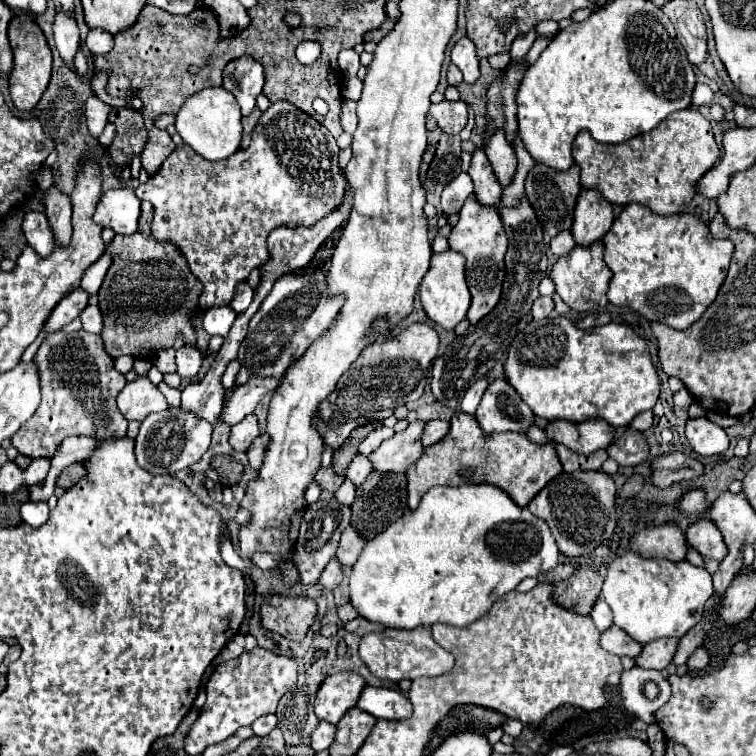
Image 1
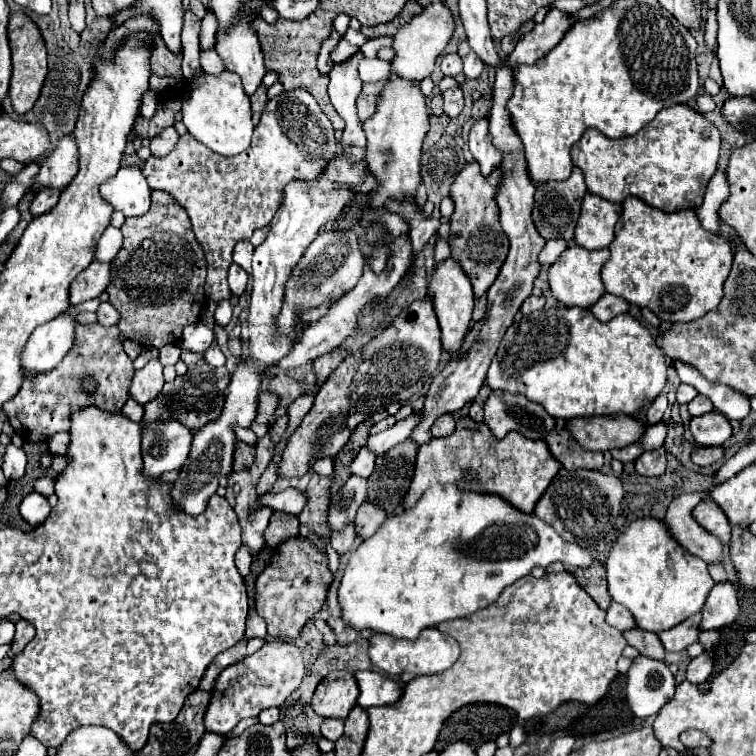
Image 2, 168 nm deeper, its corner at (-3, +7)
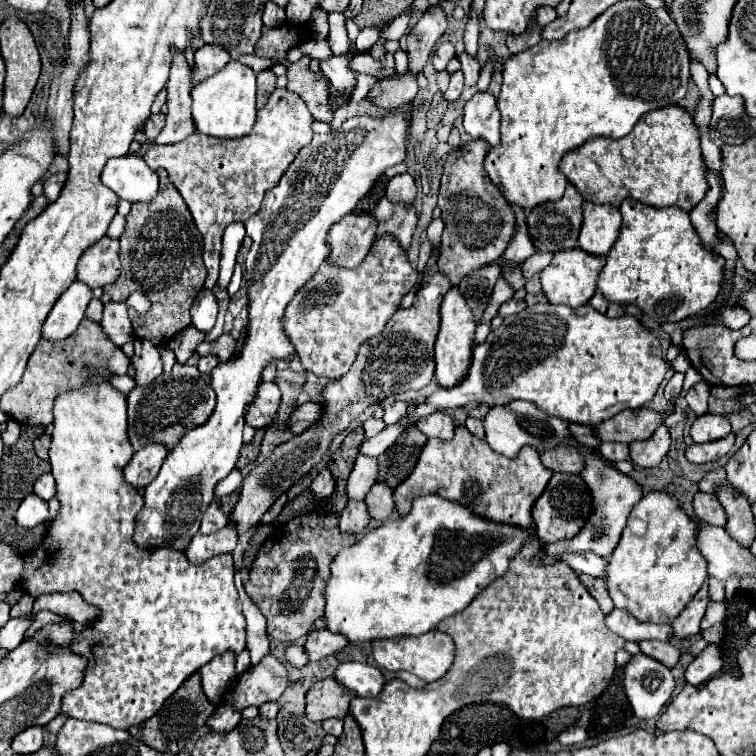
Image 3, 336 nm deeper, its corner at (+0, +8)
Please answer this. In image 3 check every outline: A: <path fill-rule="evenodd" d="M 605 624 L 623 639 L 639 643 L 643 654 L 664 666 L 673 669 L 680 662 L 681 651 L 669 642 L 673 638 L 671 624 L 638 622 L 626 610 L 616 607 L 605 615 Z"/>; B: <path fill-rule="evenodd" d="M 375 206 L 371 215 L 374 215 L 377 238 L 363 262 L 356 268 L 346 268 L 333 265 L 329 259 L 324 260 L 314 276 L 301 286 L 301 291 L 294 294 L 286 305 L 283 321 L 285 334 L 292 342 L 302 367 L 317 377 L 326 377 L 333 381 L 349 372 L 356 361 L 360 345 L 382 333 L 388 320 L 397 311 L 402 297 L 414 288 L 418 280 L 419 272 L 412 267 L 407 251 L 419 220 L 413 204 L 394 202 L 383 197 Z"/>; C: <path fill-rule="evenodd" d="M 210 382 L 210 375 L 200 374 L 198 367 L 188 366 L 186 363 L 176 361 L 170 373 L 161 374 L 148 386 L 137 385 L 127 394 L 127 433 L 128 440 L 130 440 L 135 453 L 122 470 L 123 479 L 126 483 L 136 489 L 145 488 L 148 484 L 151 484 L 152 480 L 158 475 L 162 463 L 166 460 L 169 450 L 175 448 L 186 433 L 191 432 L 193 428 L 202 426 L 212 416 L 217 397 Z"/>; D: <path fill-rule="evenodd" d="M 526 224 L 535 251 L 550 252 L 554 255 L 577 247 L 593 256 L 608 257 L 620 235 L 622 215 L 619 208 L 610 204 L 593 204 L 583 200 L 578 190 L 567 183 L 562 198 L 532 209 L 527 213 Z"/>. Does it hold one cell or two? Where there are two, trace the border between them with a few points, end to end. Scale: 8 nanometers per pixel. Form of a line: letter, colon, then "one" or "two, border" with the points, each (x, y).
A: two, border (668, 642), (657, 639), (644, 639), (639, 643)
B: two, border (377, 237), (388, 233), (406, 251)
C: two, border (168, 450), (159, 443), (147, 443), (135, 451)
D: two, border (584, 200), (582, 203), (581, 226), (576, 241), (577, 246)

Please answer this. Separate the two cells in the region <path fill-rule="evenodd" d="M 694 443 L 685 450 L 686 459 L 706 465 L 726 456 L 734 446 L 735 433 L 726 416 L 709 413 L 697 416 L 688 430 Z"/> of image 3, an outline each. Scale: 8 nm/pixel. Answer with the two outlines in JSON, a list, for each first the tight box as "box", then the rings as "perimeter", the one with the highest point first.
[{"box":[687,412,732,444],"perimeter":[[[707,412],[697,416],[687,431],[694,443],[702,444],[728,436],[732,425],[726,416]]]},{"box":[685,431,735,465],"perimeter":[[[730,431],[728,436],[702,444],[693,443],[685,450],[686,459],[695,464],[706,465],[726,456],[734,446],[735,433]]]}]

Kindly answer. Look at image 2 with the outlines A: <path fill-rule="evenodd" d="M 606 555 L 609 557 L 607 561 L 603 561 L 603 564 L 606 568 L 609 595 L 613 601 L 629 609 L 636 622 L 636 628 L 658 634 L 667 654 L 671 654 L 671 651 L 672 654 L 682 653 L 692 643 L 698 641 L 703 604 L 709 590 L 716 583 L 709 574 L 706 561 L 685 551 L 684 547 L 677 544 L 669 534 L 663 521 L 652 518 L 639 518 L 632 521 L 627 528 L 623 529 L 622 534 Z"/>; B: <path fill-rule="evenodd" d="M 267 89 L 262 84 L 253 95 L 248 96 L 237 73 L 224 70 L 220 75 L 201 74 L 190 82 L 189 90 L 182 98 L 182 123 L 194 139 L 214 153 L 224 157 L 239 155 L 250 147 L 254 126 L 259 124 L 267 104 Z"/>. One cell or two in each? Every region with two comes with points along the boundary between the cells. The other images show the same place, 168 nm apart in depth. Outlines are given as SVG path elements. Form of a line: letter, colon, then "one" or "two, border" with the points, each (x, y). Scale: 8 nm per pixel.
A: two, border (701, 612), (695, 612), (678, 624), (657, 633)
B: two, border (250, 96), (251, 120), (254, 125)

